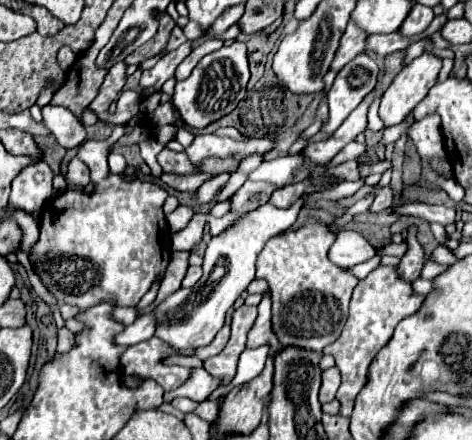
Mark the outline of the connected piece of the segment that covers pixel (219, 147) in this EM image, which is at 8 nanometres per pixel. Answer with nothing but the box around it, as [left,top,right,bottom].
[186,135,276,169]

